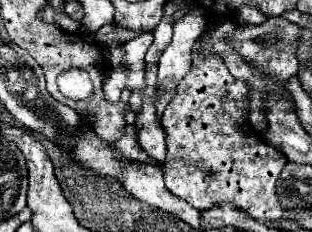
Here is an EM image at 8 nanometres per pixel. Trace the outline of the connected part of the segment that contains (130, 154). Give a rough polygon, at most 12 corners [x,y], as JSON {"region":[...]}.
{"region":[[125,125],[119,153],[135,161],[151,161],[135,141],[135,127]]}

